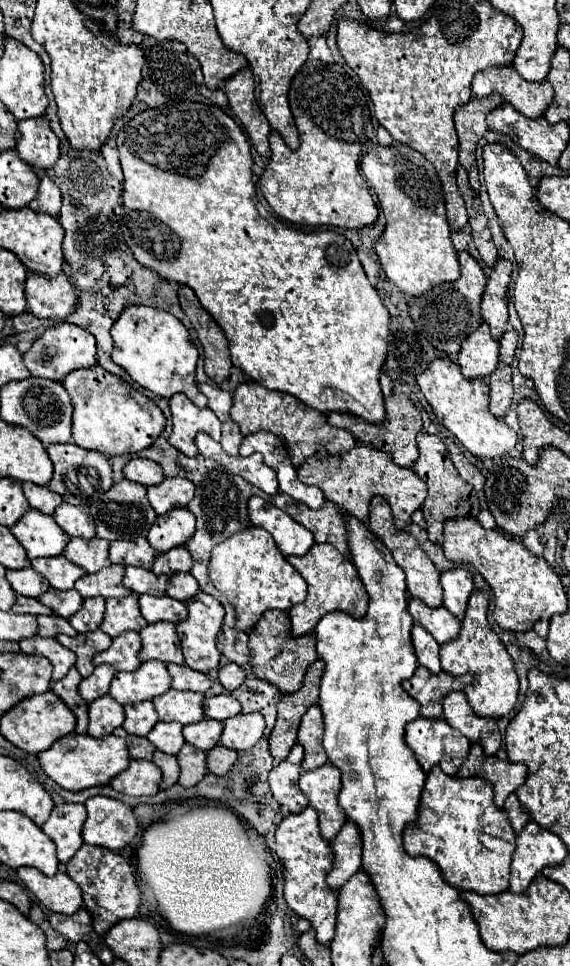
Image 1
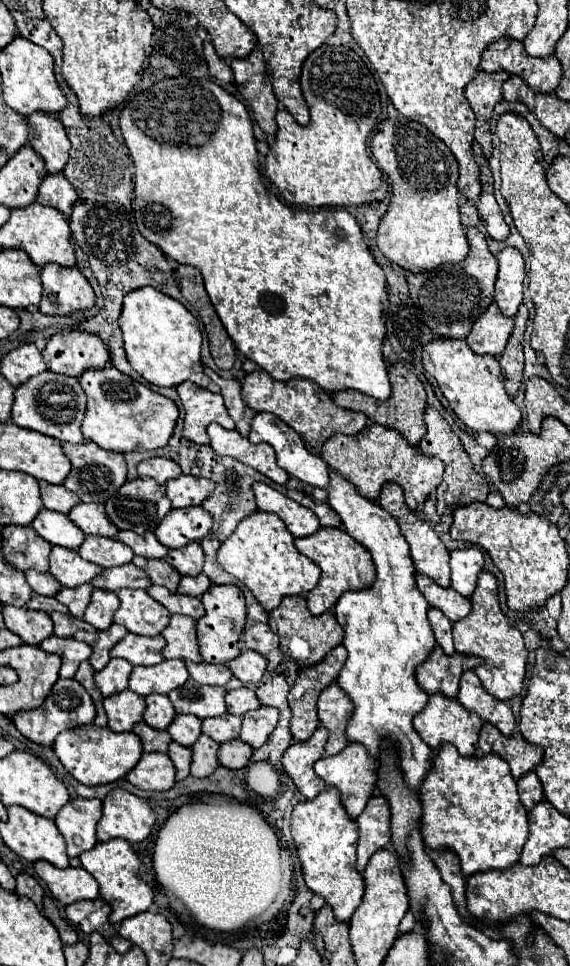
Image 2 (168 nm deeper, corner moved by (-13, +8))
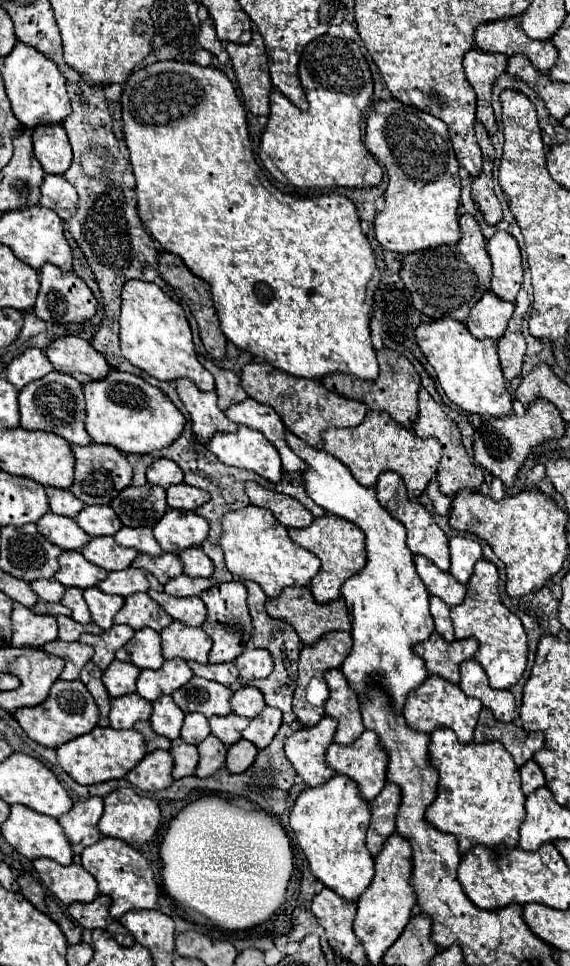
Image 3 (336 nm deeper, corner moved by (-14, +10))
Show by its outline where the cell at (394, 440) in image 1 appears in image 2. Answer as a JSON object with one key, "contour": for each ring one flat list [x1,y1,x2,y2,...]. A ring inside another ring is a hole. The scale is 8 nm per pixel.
{"contour":[[390,365,388,367,390,371,390,383,392,383,392,395,386,403,382,401,376,401,374,397,368,397,368,395,362,395,360,391,340,391,340,393,334,393,332,399,336,405,344,407,344,409,350,409,350,411,362,411,372,423,378,423,378,425,384,425,388,429,394,429,398,431,412,447,418,447,418,443,422,441,422,437,426,435,426,425,424,425,424,411,426,411,426,391,420,383,420,379,410,373,404,365]]}

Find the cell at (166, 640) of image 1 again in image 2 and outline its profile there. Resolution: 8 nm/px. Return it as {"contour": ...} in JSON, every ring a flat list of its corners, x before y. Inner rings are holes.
{"contour":[[172,615,168,627,162,631,166,647,162,651,164,659,190,659,200,663,200,651,196,641,196,621,184,615]]}

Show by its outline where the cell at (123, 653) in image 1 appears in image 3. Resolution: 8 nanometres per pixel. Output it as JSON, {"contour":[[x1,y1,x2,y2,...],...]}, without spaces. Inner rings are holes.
{"contour":[[149,627,135,631,135,637,117,651,117,659,133,663,139,669,159,669,165,661,161,655,159,633]]}

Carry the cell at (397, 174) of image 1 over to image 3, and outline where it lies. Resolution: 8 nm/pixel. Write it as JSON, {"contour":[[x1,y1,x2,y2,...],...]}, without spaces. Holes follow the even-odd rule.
{"contour":[[397,99,373,101,365,125,365,145,383,163,389,185,385,207,375,215,377,241,395,253,413,253,435,245,455,243,459,233,459,163,449,139,447,125]]}

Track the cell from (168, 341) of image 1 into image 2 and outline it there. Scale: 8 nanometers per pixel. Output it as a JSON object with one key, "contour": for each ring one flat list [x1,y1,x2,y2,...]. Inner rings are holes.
{"contour":[[152,287,130,291,124,297,120,329,124,333,124,349,126,349,128,363,148,383,156,387,178,387,182,381,192,381,212,393,218,393,218,387,202,369,200,323,176,299]]}

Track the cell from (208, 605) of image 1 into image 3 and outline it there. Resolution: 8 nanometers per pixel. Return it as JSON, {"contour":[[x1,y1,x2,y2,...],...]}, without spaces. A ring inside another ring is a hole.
{"contour":[[215,583,211,585,207,591,203,591,201,601,207,607,207,617,201,625,201,629,213,639,213,649,209,653,209,661,211,663,227,663,227,661,235,661,235,657,239,657,245,647,247,641,251,639,251,615,247,609,247,589,243,583]]}

